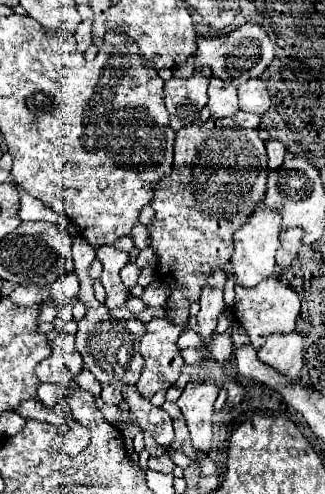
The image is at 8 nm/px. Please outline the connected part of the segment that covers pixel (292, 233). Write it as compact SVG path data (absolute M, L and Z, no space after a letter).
M286 230L280 236L280 248L276 252L276 264L280 268L288 268L292 264L300 248L300 238L302 238L302 230Z

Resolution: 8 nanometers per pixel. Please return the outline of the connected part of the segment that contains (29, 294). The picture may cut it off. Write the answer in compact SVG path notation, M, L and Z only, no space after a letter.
M16 286L10 290L8 300L18 306L34 306L50 296L50 286Z

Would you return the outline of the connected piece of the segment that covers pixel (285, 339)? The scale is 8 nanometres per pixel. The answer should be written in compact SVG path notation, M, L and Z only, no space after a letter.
M300 332L272 334L258 350L258 360L276 372L300 372L304 358L304 342Z

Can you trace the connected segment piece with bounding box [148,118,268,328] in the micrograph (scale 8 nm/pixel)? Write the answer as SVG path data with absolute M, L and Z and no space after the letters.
M210 118L208 122L194 122L192 128L182 128L174 140L174 164L172 172L164 176L154 190L154 218L148 224L148 246L156 254L158 278L170 288L166 304L166 320L180 328L188 322L188 310L192 302L198 302L208 276L230 262L232 234L248 220L248 216L264 202L266 192L266 148L256 130L244 130L236 126L232 118Z

